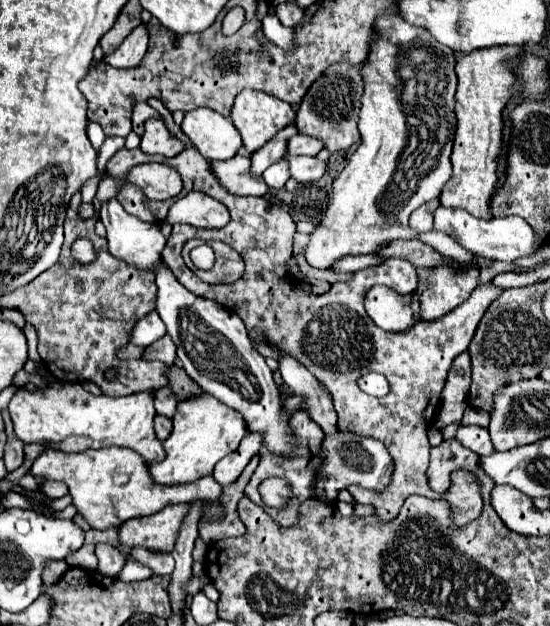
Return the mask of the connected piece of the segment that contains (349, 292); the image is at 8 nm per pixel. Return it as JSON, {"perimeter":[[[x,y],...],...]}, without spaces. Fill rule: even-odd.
{"perimeter":[[[140,148],[118,150],[106,164],[106,172],[112,174],[116,180],[126,180],[128,170],[132,166],[144,162],[164,162],[180,172],[182,176],[182,196],[200,190],[208,196],[216,198],[230,210],[230,222],[224,228],[194,228],[188,224],[174,224],[172,236],[166,240],[166,248],[162,252],[162,260],[168,262],[172,270],[176,270],[176,278],[196,296],[204,296],[214,300],[216,304],[236,312],[242,322],[246,324],[248,336],[254,342],[264,346],[276,346],[284,356],[296,358],[304,364],[336,398],[334,406],[338,410],[338,430],[340,432],[354,432],[364,438],[376,438],[384,442],[386,450],[394,460],[392,482],[382,490],[364,490],[360,486],[350,486],[350,494],[360,504],[372,504],[376,514],[384,520],[394,518],[402,502],[410,494],[420,494],[428,498],[444,498],[452,504],[454,518],[460,526],[472,522],[482,510],[482,496],[480,496],[480,480],[470,470],[454,470],[452,484],[446,492],[438,494],[428,486],[428,462],[430,462],[430,442],[428,442],[428,428],[430,422],[440,406],[442,390],[448,378],[448,370],[452,360],[466,352],[468,342],[474,336],[474,330],[490,306],[490,302],[502,290],[496,286],[478,286],[472,296],[450,310],[446,316],[430,322],[418,320],[408,334],[388,334],[378,326],[372,326],[372,318],[368,318],[364,310],[364,292],[372,286],[382,284],[396,294],[408,294],[416,290],[418,278],[416,270],[410,262],[402,258],[386,258],[382,264],[358,270],[346,282],[334,282],[328,292],[312,294],[304,292],[296,280],[292,280],[288,262],[292,258],[292,238],[296,234],[296,222],[292,216],[282,208],[270,204],[266,198],[258,196],[232,196],[228,194],[212,176],[210,164],[200,152],[196,150],[182,150],[174,158],[158,158],[146,156]],[[190,238],[202,240],[222,240],[238,250],[246,262],[246,270],[242,278],[230,286],[218,284],[204,284],[196,278],[196,274],[184,266],[180,256],[182,246]],[[368,372],[380,372],[390,382],[390,392],[384,398],[374,398],[364,394],[358,386],[358,378]]]}

